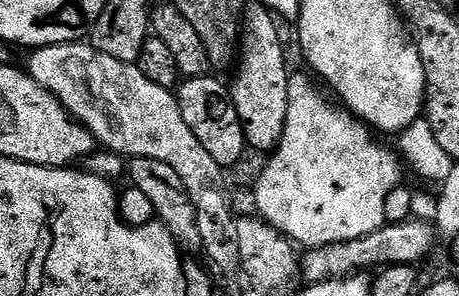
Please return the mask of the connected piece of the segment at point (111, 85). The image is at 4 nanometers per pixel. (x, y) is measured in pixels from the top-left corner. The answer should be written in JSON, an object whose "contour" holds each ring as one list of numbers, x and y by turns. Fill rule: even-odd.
{"contour":[[85,40,38,47,30,54,32,55,29,58,27,72,31,78,54,95,79,125,91,131,96,143,104,151,118,154,127,160,141,158,152,164,160,162,172,170,170,173,177,179,178,185,183,187,183,193,189,196,191,206,195,209,195,227,199,233,198,245,203,246,204,252,207,253,207,258,211,261,210,269,219,278,238,275,241,270,239,224,237,214,231,211,231,194,227,191,226,180,223,179,224,167,219,166,217,160,209,156,209,152,205,152,201,140,193,136,193,128,185,124,185,116,181,116,178,97,145,76,136,63,116,60]]}

